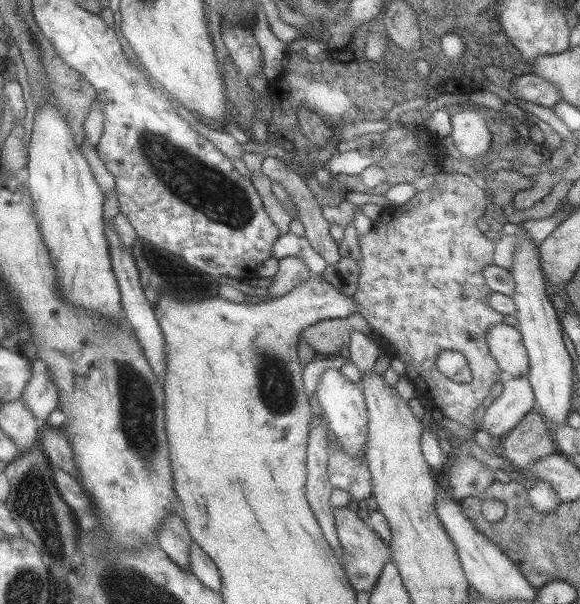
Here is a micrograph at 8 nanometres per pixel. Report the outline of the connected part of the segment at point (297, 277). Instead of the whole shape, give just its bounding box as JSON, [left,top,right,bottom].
[262,257,312,300]

